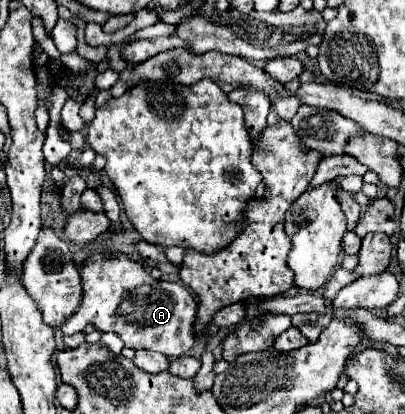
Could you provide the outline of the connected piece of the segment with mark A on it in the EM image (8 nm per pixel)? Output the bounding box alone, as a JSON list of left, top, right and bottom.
[64,251,198,357]

